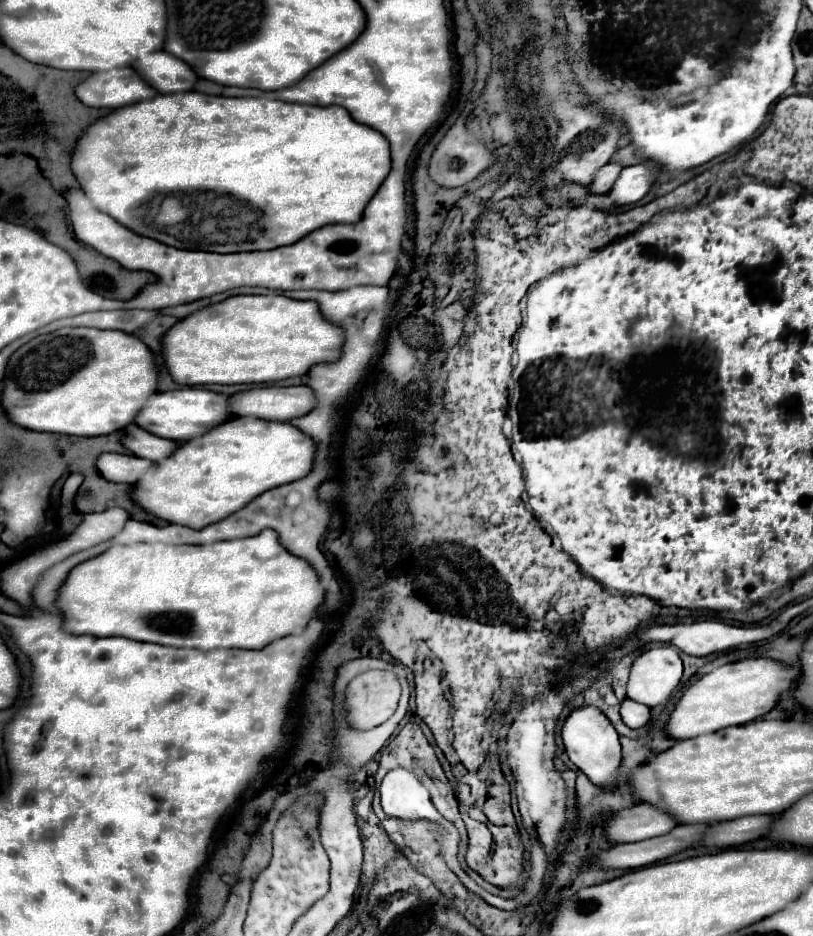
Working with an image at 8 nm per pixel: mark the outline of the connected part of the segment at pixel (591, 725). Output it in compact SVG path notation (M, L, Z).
M579 707L575 709L567 719L561 729L561 737L565 743L565 751L569 759L581 769L593 785L599 789L611 791L617 781L617 771L621 767L621 745L619 745L619 735L615 727L609 723L609 719L597 709L597 707Z

